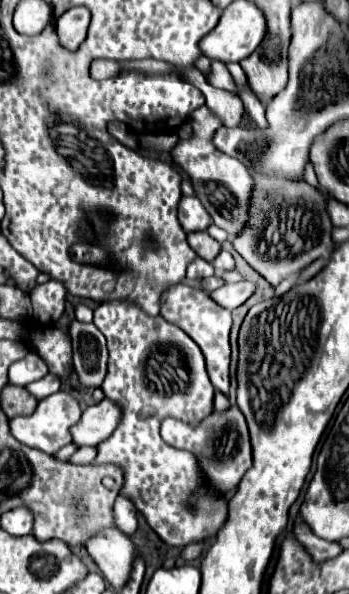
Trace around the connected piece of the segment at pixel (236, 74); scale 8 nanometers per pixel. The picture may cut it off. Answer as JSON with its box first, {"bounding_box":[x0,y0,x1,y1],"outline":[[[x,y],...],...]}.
{"bounding_box":[227,64,267,128],"outline":[[[227,64],[231,76],[235,78],[235,84],[239,88],[239,96],[245,104],[245,112],[257,122],[259,128],[267,128],[267,120],[265,120],[265,106],[259,102],[259,98],[253,94],[253,90],[249,88],[249,82],[247,82],[247,76],[241,68],[241,64]]]}

